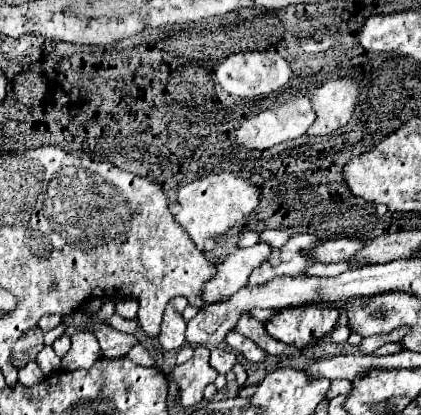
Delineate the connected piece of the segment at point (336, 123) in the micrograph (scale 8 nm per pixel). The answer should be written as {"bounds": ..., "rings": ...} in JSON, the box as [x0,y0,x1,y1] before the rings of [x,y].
{"bounds":[307,78,359,136],"rings":[[[349,78],[325,82],[313,96],[311,104],[317,114],[315,122],[307,130],[308,136],[331,134],[345,126],[353,114],[355,102],[359,96],[357,82]]]}

